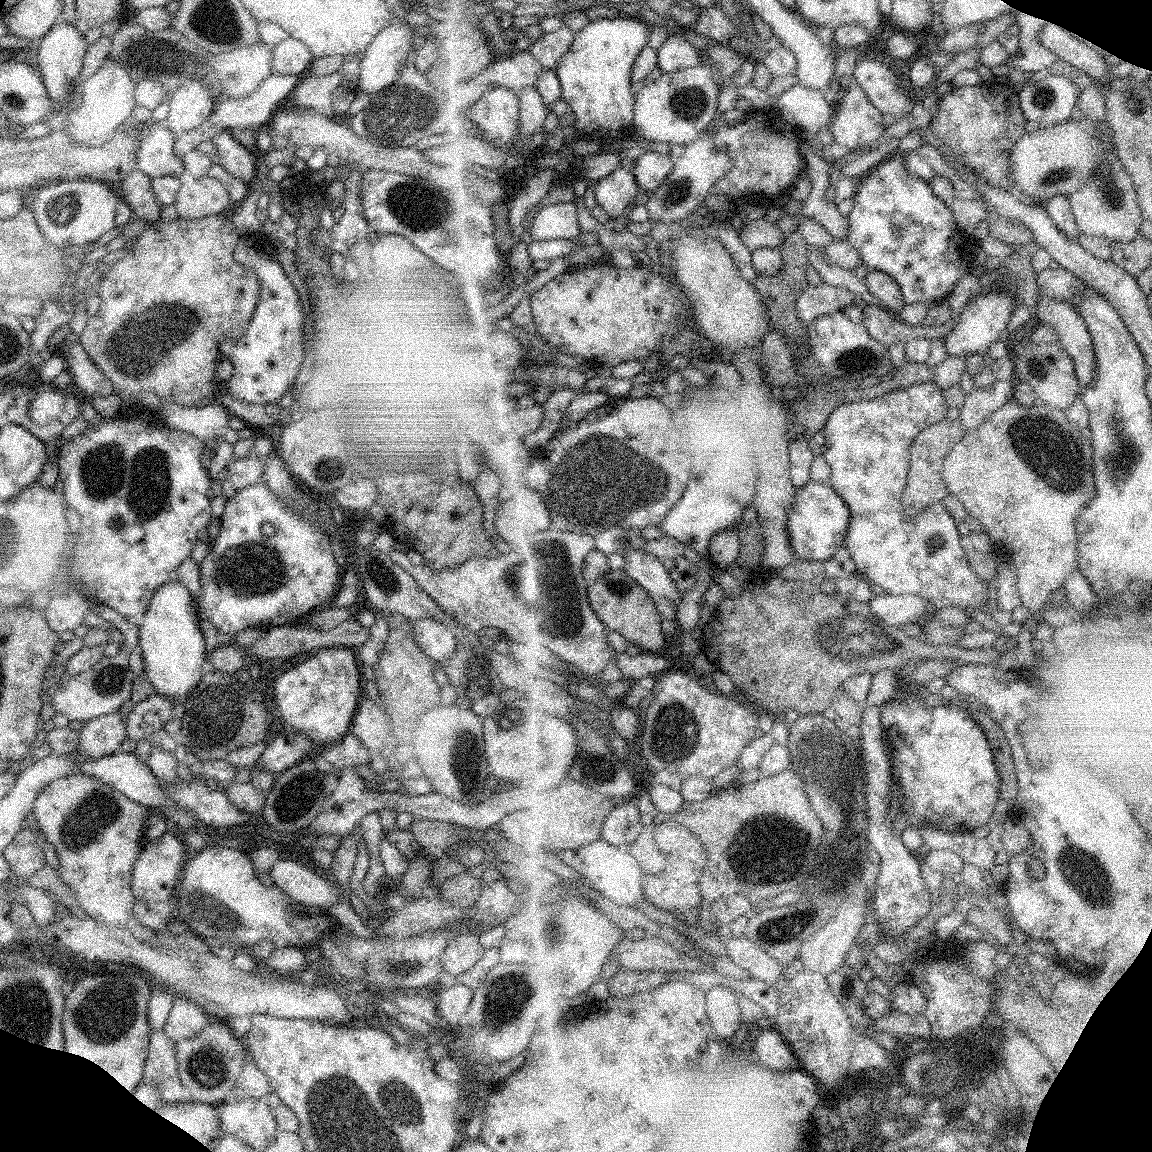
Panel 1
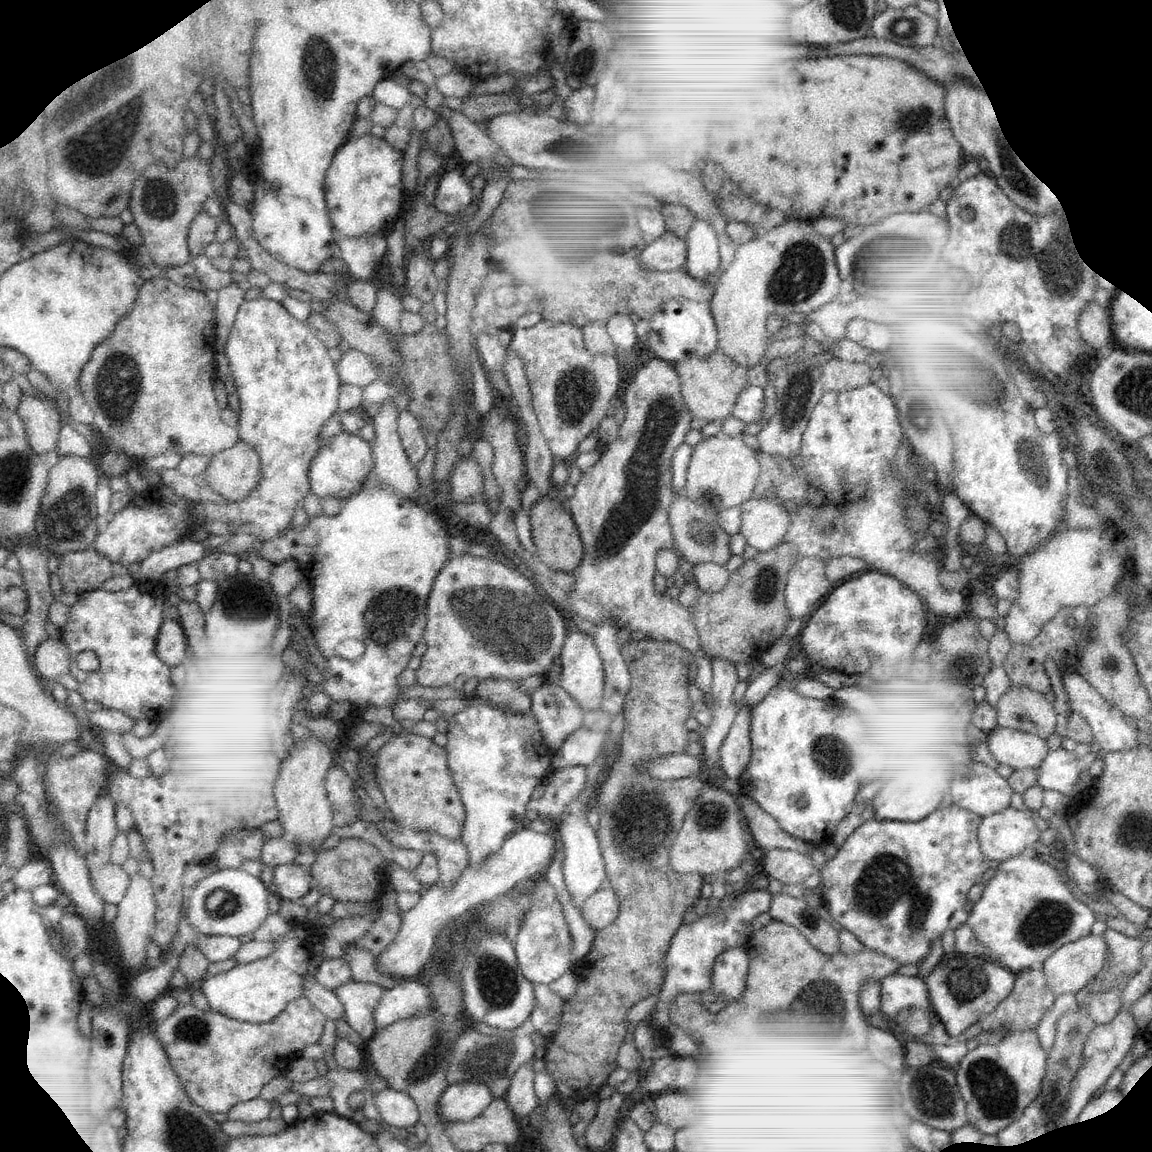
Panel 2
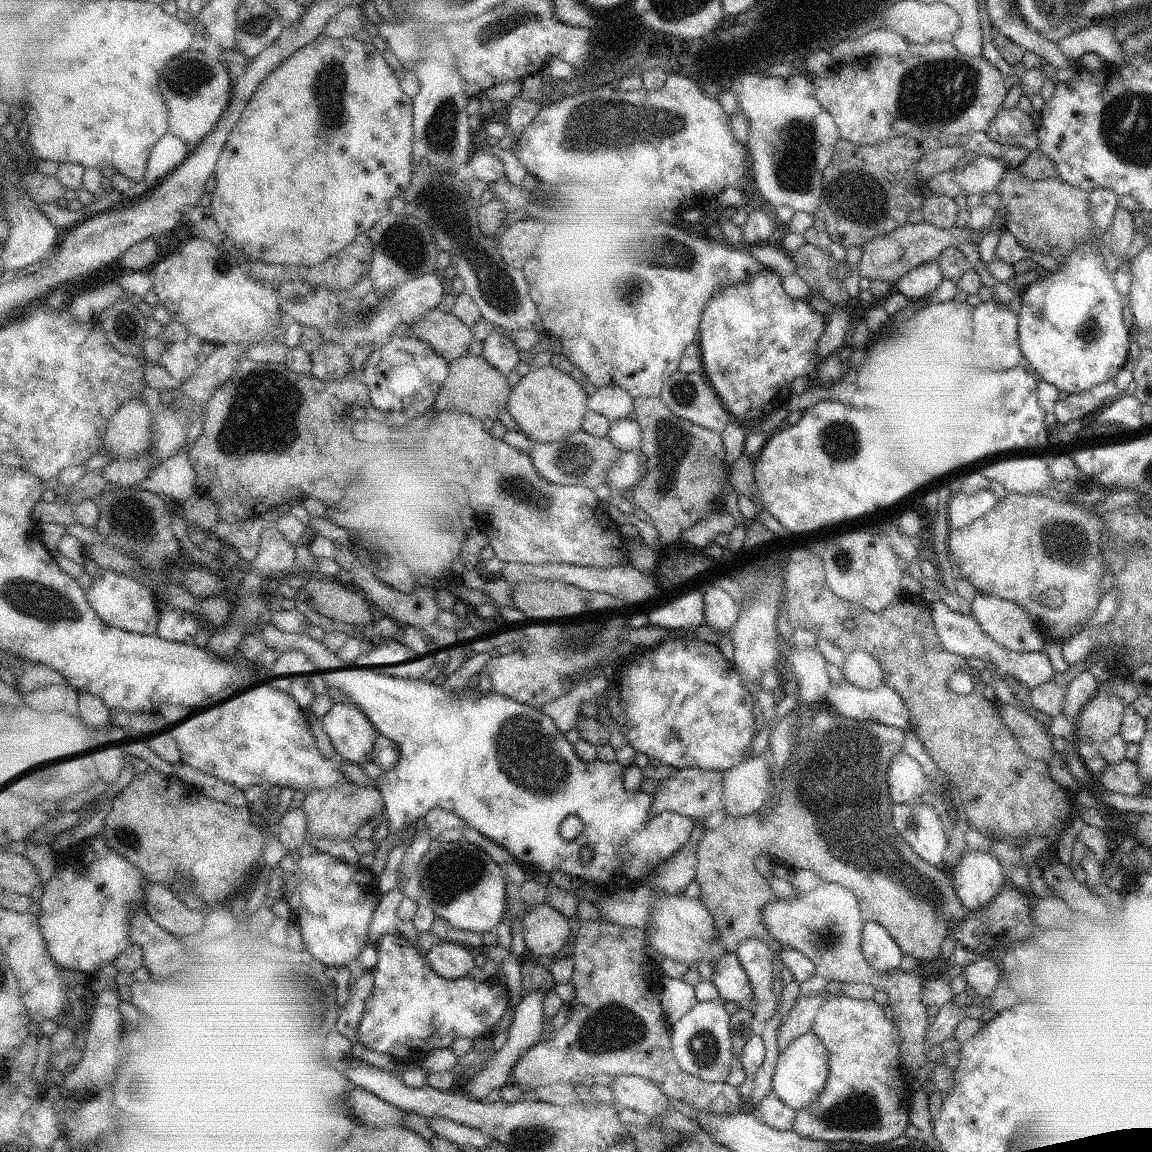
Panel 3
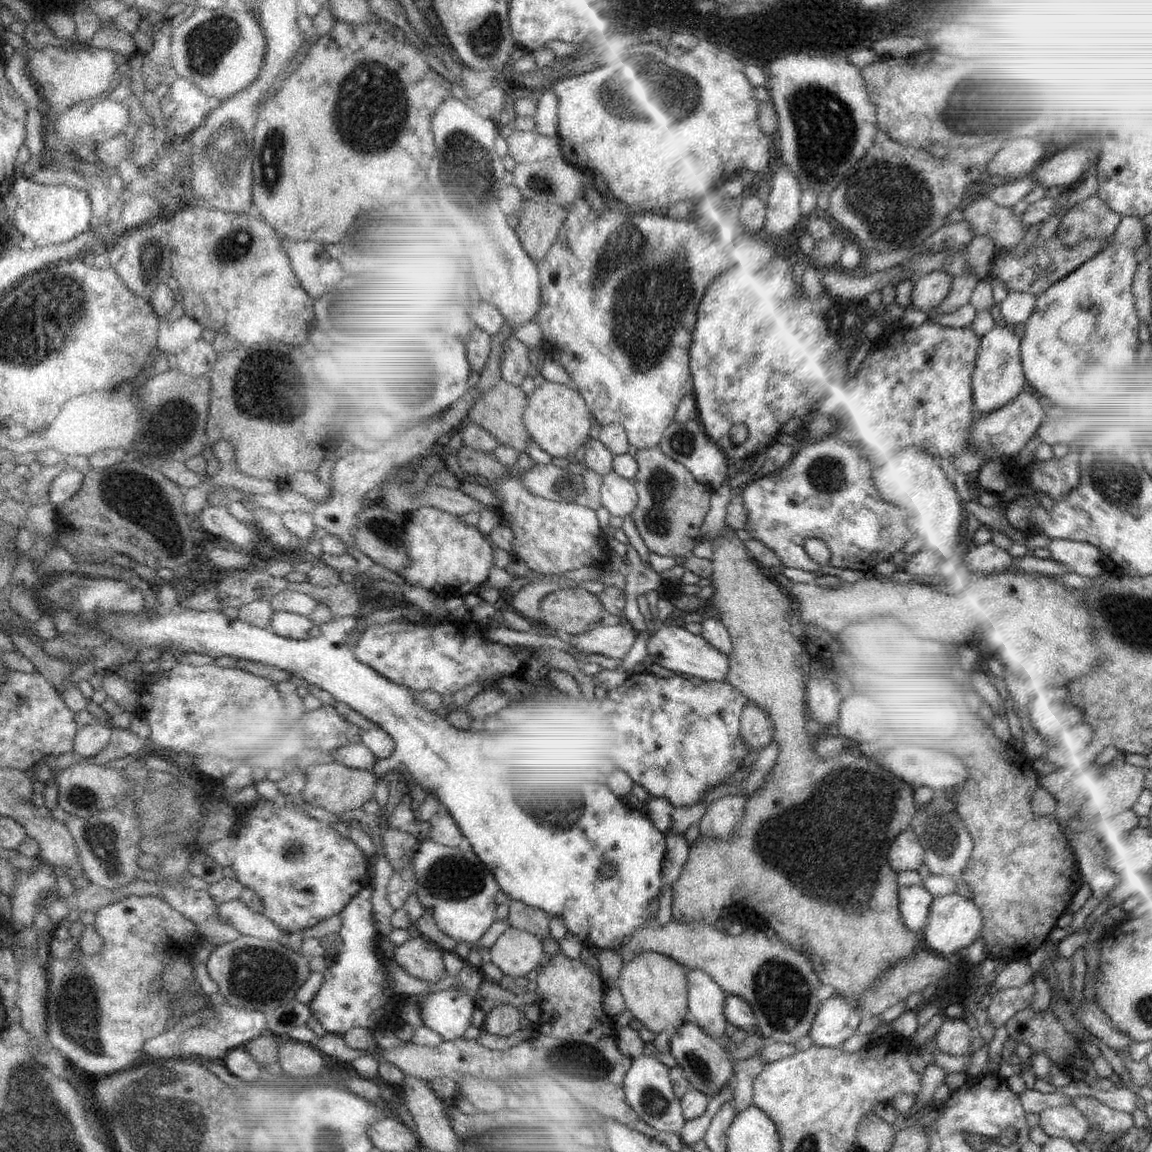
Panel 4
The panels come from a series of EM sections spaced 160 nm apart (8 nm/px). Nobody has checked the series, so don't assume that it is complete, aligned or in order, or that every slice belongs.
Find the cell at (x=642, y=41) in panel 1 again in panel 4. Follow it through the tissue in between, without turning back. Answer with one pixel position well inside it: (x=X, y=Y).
(x=754, y=1141)

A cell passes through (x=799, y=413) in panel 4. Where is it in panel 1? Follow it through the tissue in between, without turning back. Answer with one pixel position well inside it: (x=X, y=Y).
(x=318, y=697)

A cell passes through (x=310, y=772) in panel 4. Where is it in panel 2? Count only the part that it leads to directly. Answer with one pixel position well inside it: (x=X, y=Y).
(x=234, y=474)

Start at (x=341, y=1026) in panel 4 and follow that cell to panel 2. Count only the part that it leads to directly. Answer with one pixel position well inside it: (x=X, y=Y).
(x=122, y=629)

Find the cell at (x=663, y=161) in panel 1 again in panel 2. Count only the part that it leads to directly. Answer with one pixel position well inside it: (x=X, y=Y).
(x=292, y=881)

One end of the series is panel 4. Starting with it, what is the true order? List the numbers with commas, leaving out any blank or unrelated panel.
4, 3, 2, 1

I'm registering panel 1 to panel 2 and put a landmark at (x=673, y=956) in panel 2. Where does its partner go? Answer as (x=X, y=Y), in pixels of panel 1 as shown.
(x=284, y=324)

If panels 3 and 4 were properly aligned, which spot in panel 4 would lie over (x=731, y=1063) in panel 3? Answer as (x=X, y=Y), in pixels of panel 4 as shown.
(x=671, y=1110)

